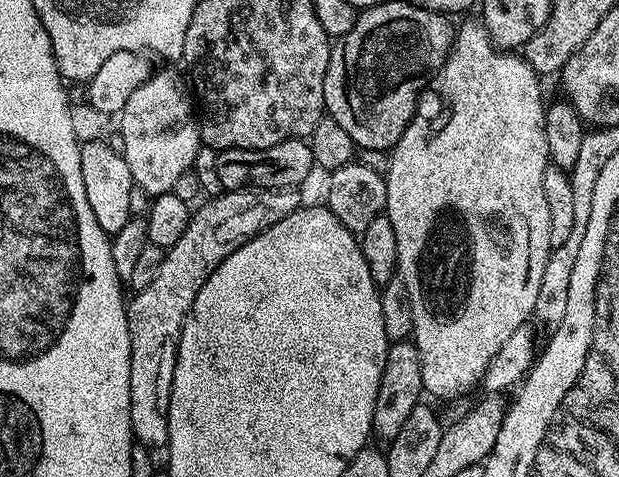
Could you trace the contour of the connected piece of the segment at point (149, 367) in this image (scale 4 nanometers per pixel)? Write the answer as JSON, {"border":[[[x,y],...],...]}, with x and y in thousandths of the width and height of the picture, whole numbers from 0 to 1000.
{"border":[[[422,394],[418,398],[357,400],[355,409],[331,417],[323,438],[312,442],[304,470],[288,507],[265,530],[265,547],[255,558],[249,583],[218,614],[220,623],[205,631],[207,690],[213,711],[210,742],[210,885],[213,912],[221,933],[241,943],[270,941],[275,893],[271,862],[275,860],[275,818],[281,801],[281,767],[291,723],[291,694],[304,665],[304,652],[313,642],[313,625],[320,625],[320,608],[339,583],[342,568],[384,516],[391,516],[404,499],[410,499],[426,478],[443,465],[462,457],[477,436],[486,434],[483,400],[473,394]]]}

